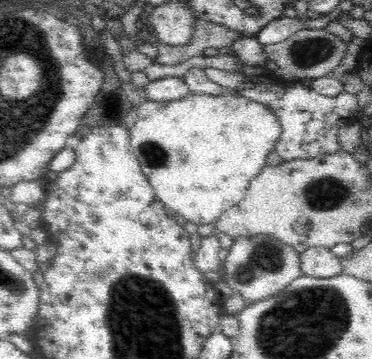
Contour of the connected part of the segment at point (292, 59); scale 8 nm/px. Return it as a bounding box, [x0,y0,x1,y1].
[263,29,347,81]

